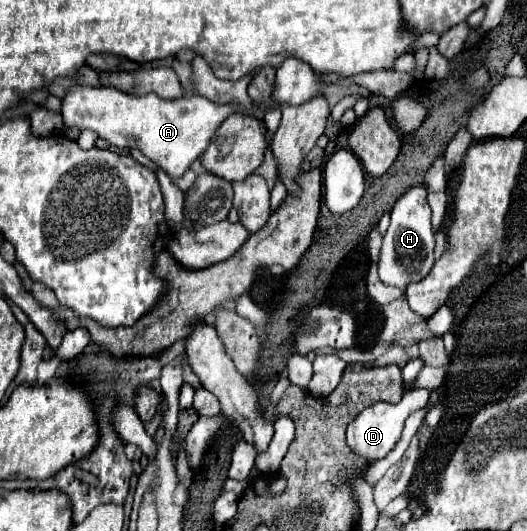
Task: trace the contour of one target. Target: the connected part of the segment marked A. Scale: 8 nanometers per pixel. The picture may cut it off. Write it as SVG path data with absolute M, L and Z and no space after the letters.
M76 86L70 88L62 100L64 130L94 130L114 146L138 148L154 164L158 164L170 178L182 178L192 162L196 162L208 148L214 132L234 112L244 112L238 104L214 104L204 96L190 94L178 100L164 100L156 94L130 96L112 86Z

